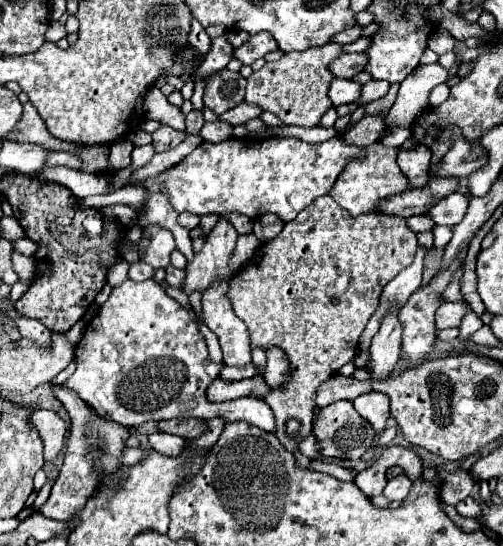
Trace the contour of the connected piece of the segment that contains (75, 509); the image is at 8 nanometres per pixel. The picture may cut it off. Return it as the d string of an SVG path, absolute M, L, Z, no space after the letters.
M50 383L52 391L56 395L56 399L66 407L70 419L72 419L72 427L70 427L70 437L66 443L66 455L64 455L64 465L60 469L58 479L54 481L50 499L40 507L40 513L50 517L50 519L58 519L58 521L66 521L70 517L74 517L76 513L80 513L80 509L94 497L98 495L100 487L108 487L108 489L116 489L122 479L118 477L118 471L122 469L122 453L126 449L126 439L130 437L128 427L122 427L120 423L114 423L112 419L90 411L90 407L86 407L82 403L82 399L78 399L74 395L74 391L70 391L64 385L56 385Z

